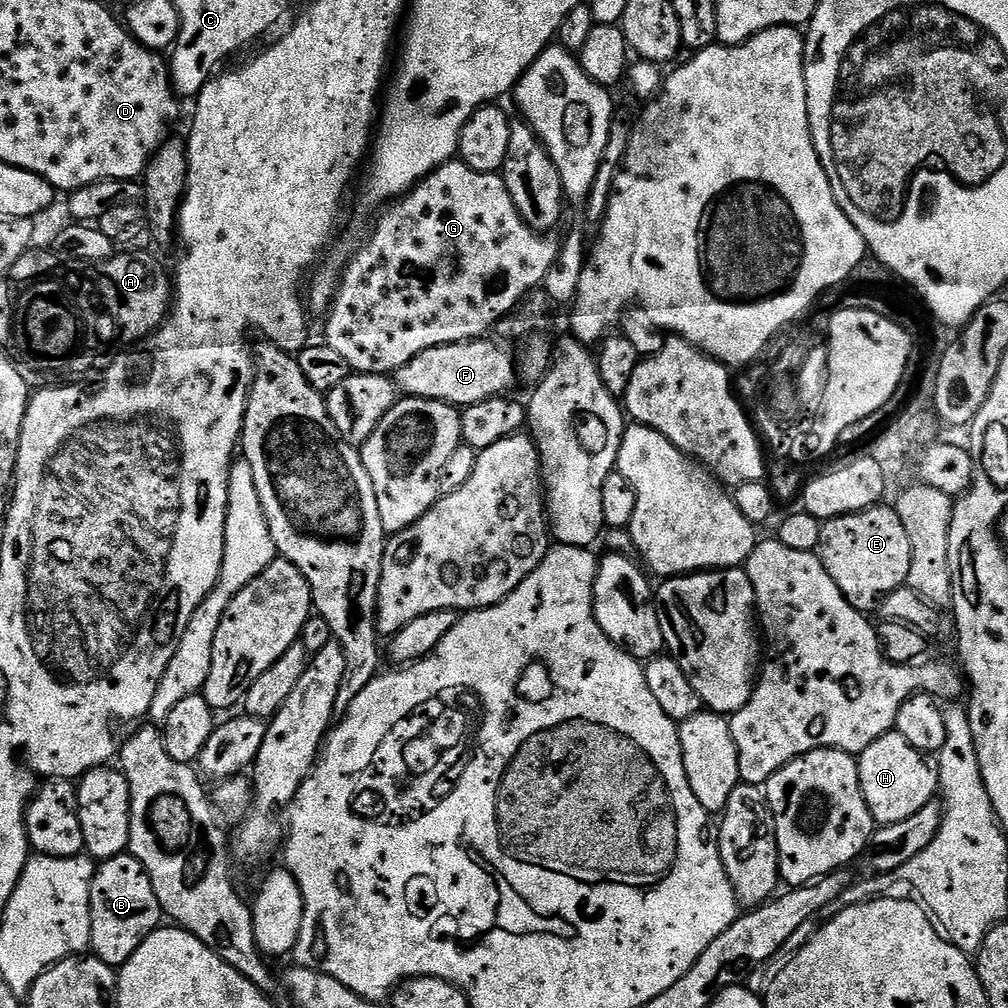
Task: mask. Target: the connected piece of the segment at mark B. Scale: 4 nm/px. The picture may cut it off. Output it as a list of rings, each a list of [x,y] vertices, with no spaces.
[[[130,854],[115,856],[103,861],[96,869],[96,877],[92,879],[92,889],[90,890],[90,922],[92,923],[92,942],[90,945],[91,955],[96,959],[106,962],[112,969],[123,968],[124,963],[150,938],[150,934],[155,932],[162,924],[162,913],[158,894],[154,894],[154,886],[150,882],[150,874]]]

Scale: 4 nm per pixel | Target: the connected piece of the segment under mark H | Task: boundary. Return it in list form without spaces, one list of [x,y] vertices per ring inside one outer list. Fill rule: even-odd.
[[[894,730],[878,738],[866,751],[859,753],[860,785],[862,794],[870,806],[870,814],[877,825],[902,822],[910,814],[918,814],[922,806],[929,804],[940,787],[940,770],[925,753],[914,750],[906,738]]]

